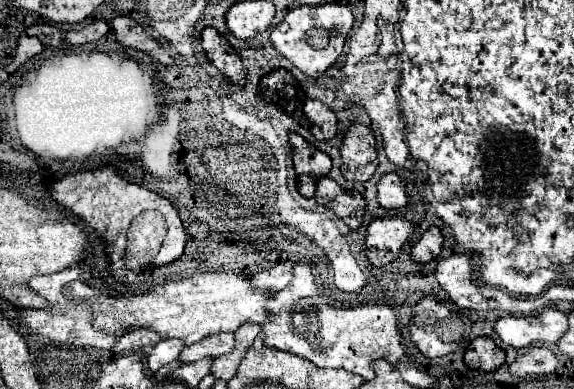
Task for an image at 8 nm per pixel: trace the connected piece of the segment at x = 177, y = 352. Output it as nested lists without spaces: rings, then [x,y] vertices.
[[[167,338],[167,340],[161,340],[161,342],[151,350],[151,354],[149,354],[149,358],[147,358],[149,370],[151,370],[151,372],[157,372],[161,366],[165,366],[165,364],[177,360],[177,358],[181,356],[183,348],[185,348],[185,344],[181,344],[181,340],[169,340],[169,338]]]

